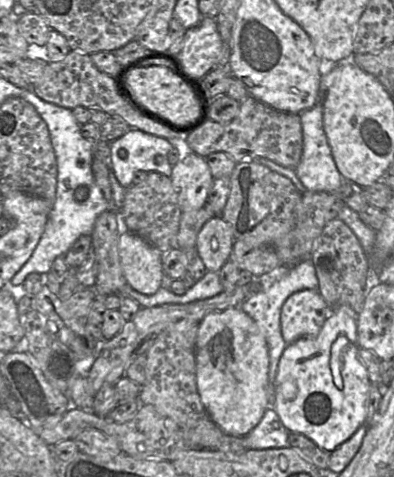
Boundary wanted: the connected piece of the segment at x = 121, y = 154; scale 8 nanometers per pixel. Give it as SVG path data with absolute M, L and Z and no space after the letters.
M129 129L124 135L110 143L113 172L125 189L132 185L136 171L159 172L171 176L168 162L171 142L138 129Z

